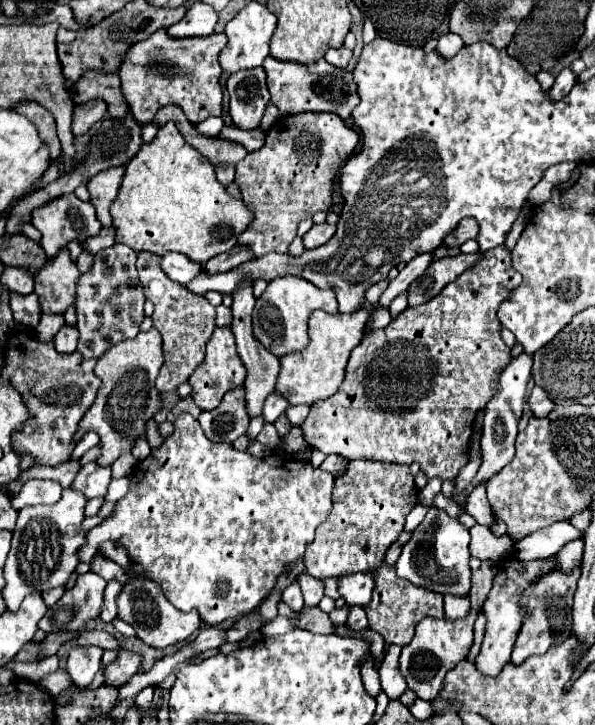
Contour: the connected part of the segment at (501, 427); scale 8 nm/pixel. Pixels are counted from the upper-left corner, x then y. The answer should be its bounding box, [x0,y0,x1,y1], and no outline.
[451,353,533,505]

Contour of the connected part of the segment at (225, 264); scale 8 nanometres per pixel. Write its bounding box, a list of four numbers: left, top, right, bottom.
[205,245,255,275]

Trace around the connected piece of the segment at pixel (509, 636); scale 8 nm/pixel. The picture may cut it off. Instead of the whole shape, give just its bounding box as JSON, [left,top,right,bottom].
[475,557,553,677]

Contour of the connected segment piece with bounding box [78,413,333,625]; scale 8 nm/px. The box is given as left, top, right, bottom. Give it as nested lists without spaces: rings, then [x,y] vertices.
[[[183,413],[181,417],[175,419],[175,431],[173,435],[169,435],[165,439],[165,443],[159,447],[159,449],[153,449],[151,455],[137,463],[133,473],[131,473],[131,479],[133,479],[133,485],[129,487],[129,493],[117,501],[117,509],[111,517],[107,517],[99,527],[91,529],[87,533],[87,547],[83,547],[78,552],[78,557],[81,562],[90,561],[95,554],[95,549],[99,543],[103,541],[117,541],[121,545],[127,547],[129,551],[129,559],[135,561],[135,563],[141,563],[147,571],[147,577],[153,579],[155,583],[161,585],[165,597],[181,611],[189,611],[189,609],[197,609],[201,613],[201,619],[209,625],[219,625],[227,619],[237,619],[237,617],[243,617],[243,615],[249,615],[253,613],[259,603],[269,595],[269,591],[275,587],[275,581],[277,581],[277,575],[291,563],[295,561],[297,557],[303,557],[307,545],[315,539],[315,529],[327,519],[329,511],[331,511],[331,489],[333,489],[333,477],[321,469],[313,469],[309,463],[301,463],[301,461],[295,461],[291,455],[269,455],[269,457],[263,457],[263,459],[257,459],[257,457],[251,457],[249,453],[245,451],[235,451],[231,445],[227,443],[211,443],[201,427],[199,427],[199,421],[193,419],[189,413]]]

